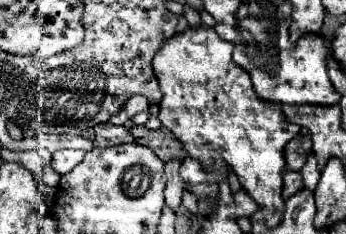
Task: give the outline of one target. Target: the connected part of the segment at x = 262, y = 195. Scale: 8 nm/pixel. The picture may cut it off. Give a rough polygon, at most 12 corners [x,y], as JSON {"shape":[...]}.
{"shape":[[187,26],[153,56],[157,118],[205,166],[219,152],[283,210],[299,134],[233,44]]}

